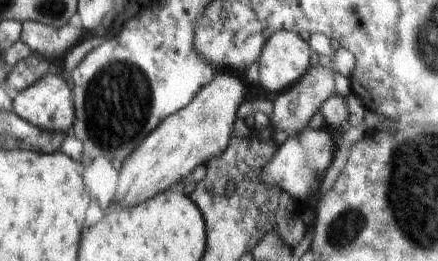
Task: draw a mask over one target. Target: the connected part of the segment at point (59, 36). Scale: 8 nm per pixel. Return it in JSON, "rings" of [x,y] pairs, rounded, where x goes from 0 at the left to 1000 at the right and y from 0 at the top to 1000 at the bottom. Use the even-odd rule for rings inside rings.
{"rings":[[[57,80],[50,92],[46,157],[59,169],[71,199],[89,211],[103,207],[112,230],[142,215],[142,222],[176,165],[199,142],[194,119],[180,115],[158,92],[142,107],[119,107],[82,80]]]}

